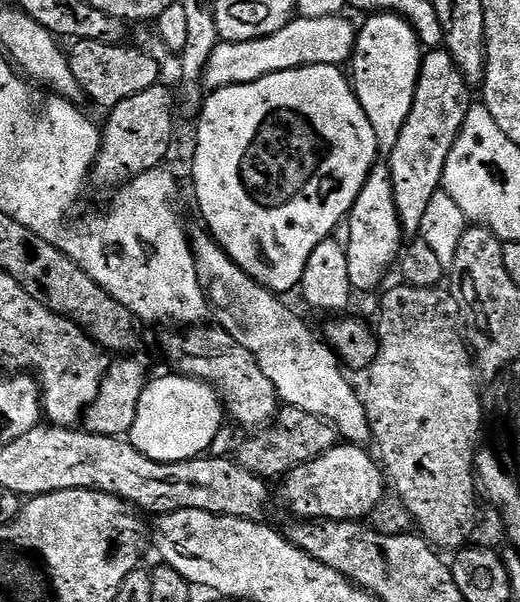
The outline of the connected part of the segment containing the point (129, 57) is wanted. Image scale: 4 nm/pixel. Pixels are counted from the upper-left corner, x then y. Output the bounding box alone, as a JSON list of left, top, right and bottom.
[69,40,160,107]

